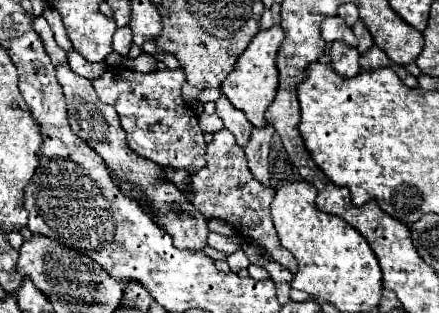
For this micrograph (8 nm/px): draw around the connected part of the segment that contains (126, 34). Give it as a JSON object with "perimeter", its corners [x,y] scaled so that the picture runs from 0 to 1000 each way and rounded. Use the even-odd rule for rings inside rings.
{"perimeter":[[[278,86],[278,93],[264,93],[260,105],[260,131],[255,131],[255,157],[287,182],[292,163],[296,163],[296,144],[301,144],[301,112],[296,112],[296,86]]]}

